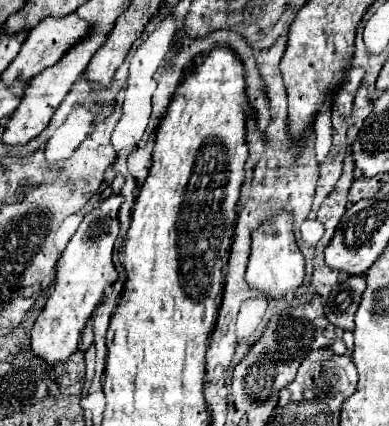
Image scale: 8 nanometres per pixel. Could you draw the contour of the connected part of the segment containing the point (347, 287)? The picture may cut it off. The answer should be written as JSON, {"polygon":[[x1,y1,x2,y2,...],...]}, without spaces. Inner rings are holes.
{"polygon":[[349,276,345,282,341,282,339,288,333,288,329,302,325,304,327,320,341,330,353,330,353,316,359,308,363,290,365,290,363,276]]}

